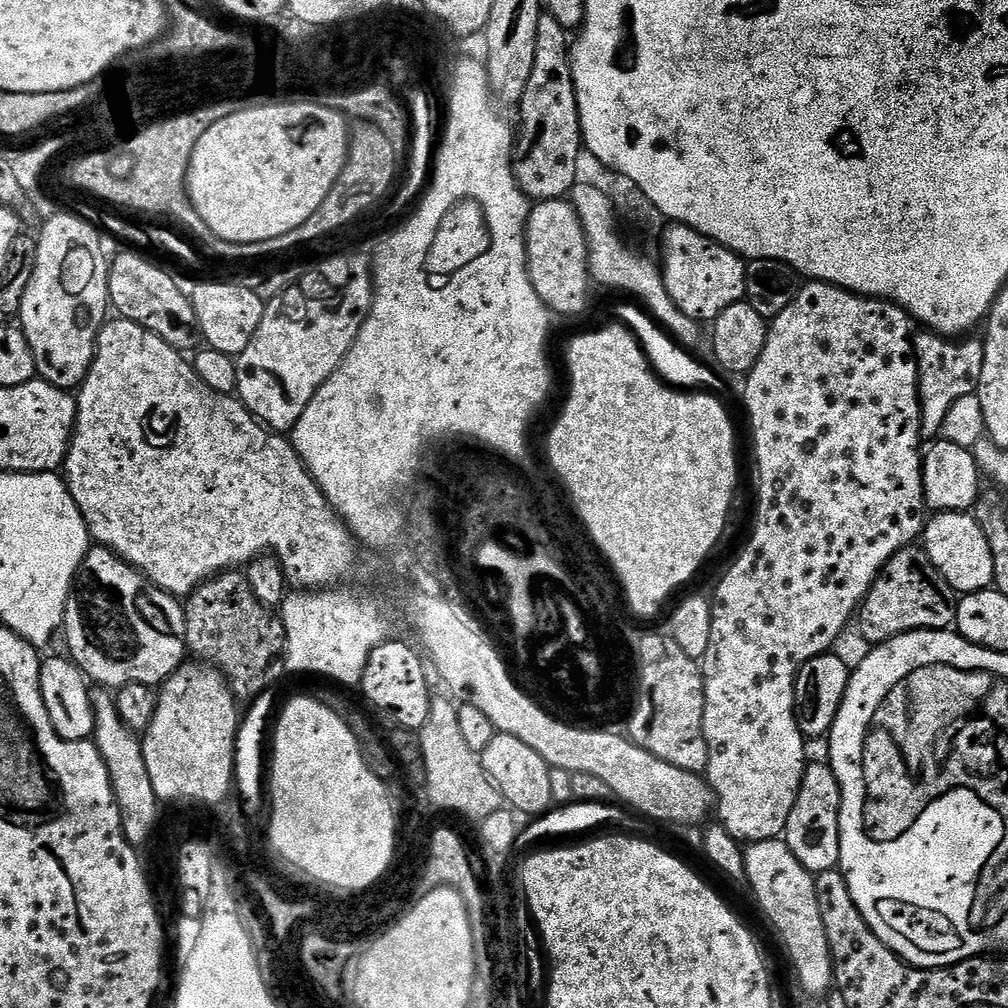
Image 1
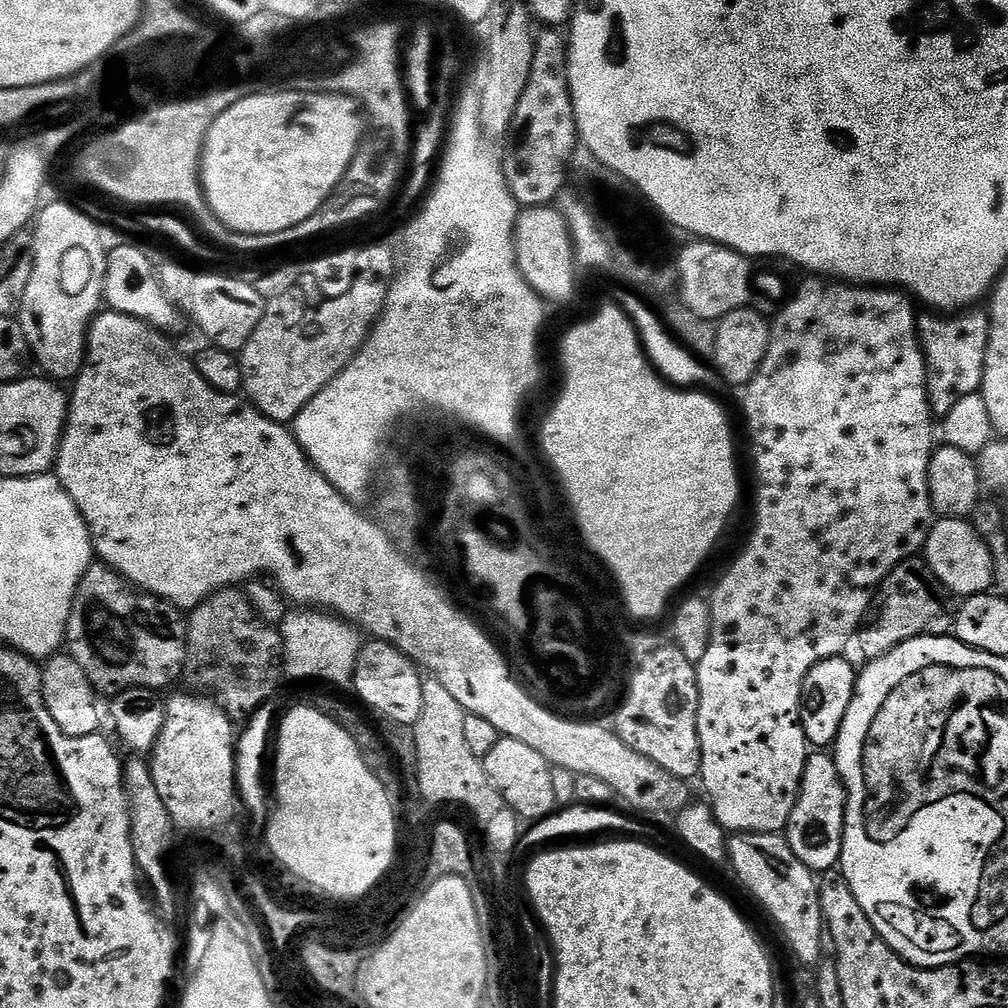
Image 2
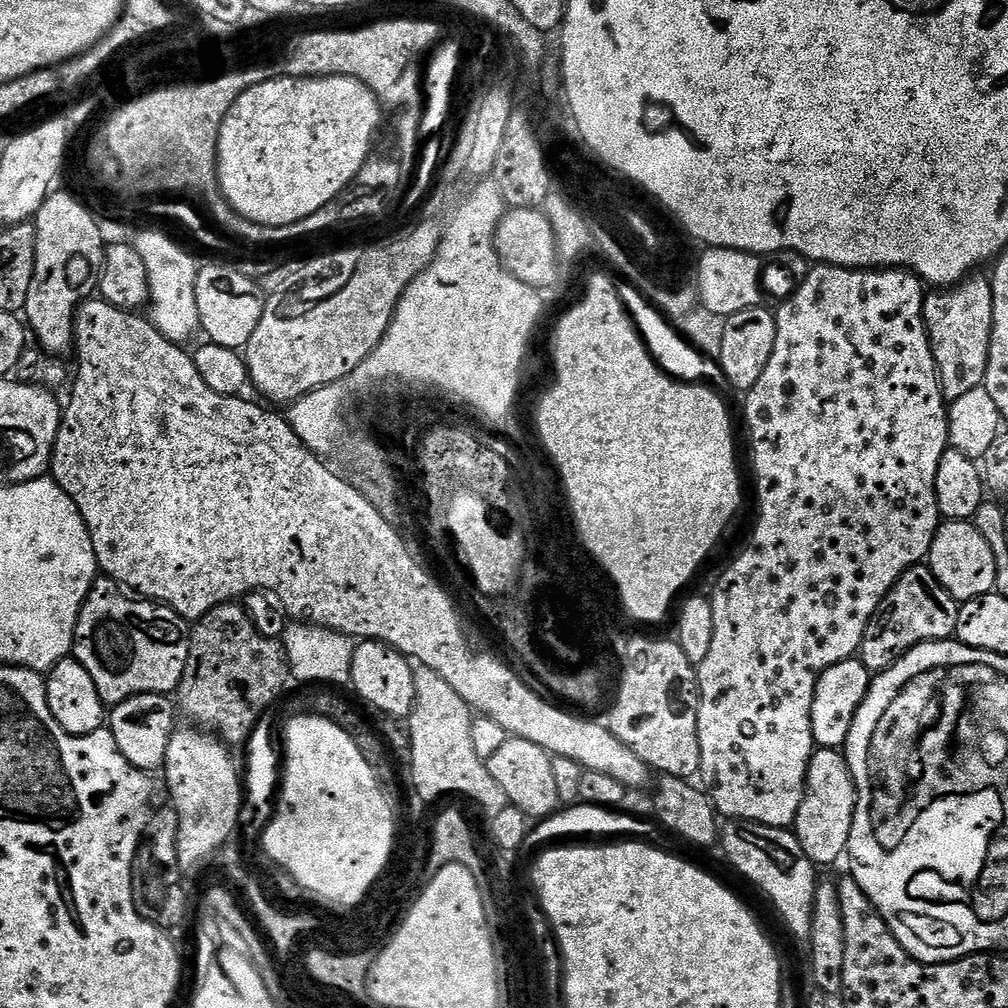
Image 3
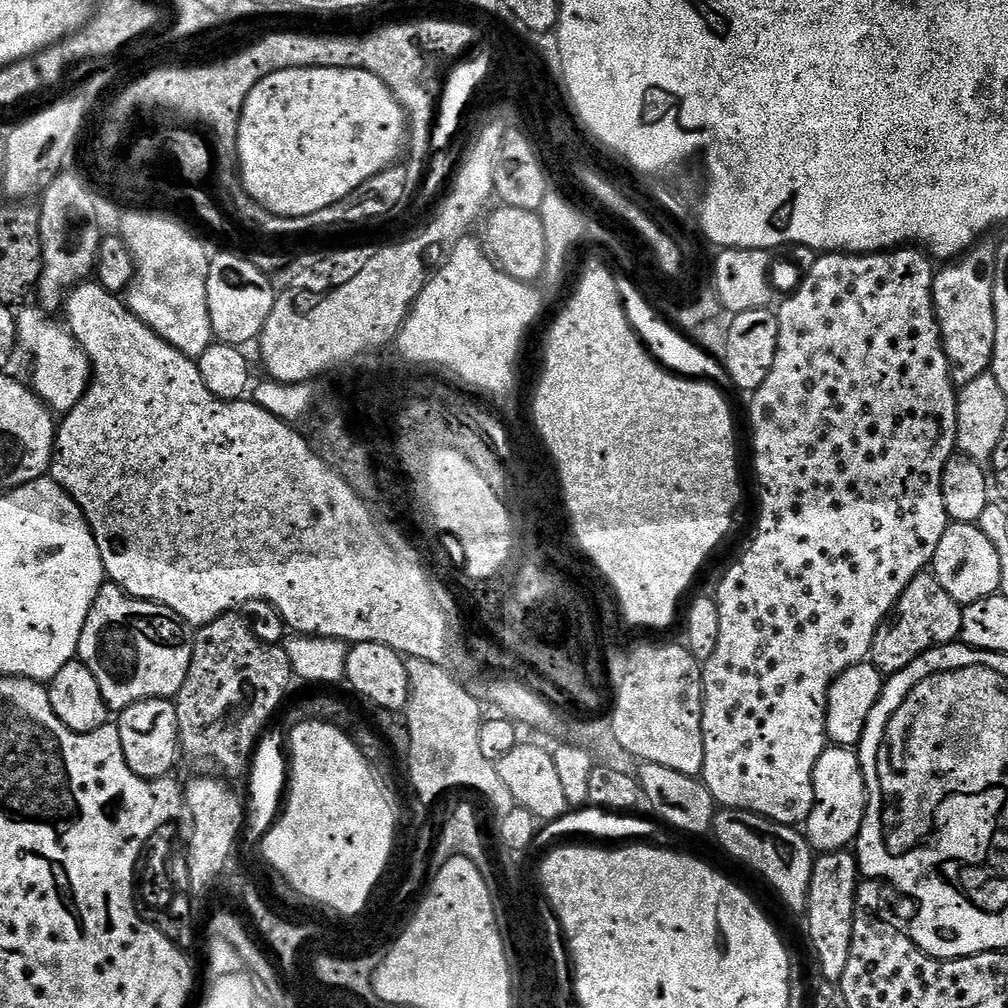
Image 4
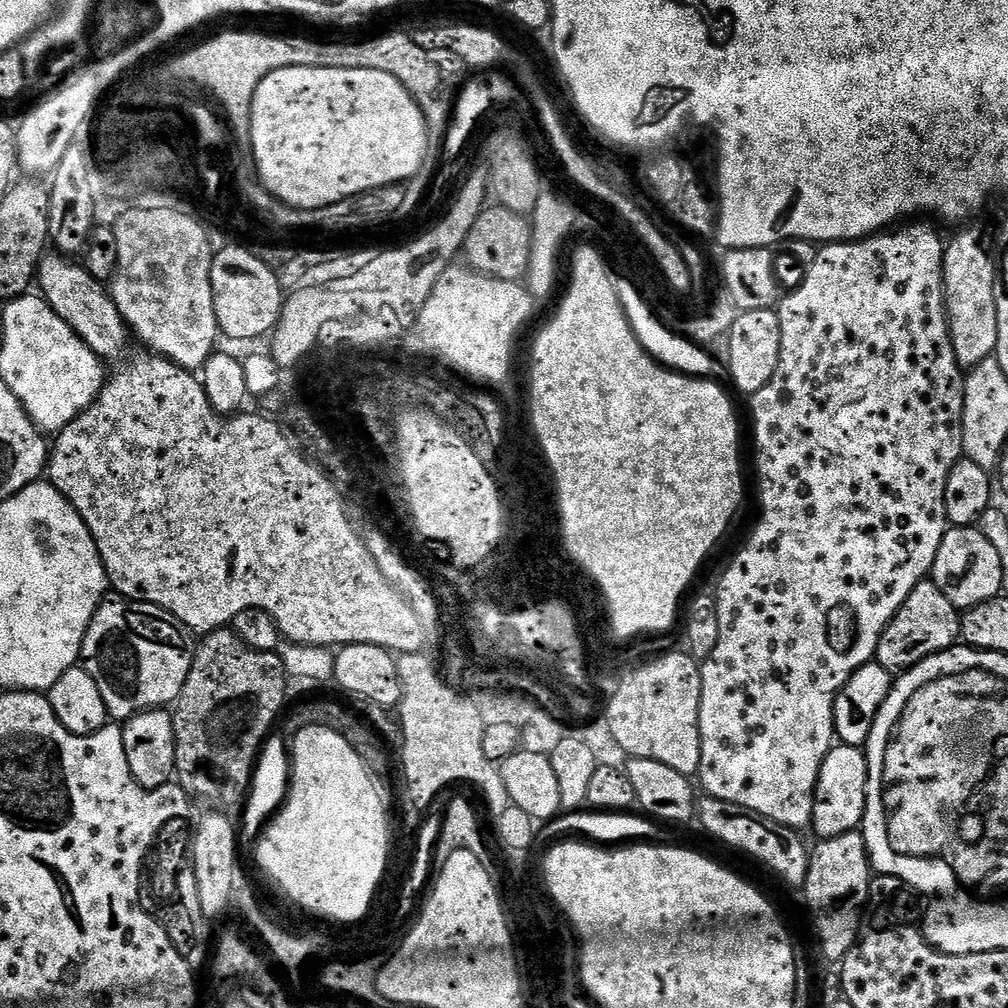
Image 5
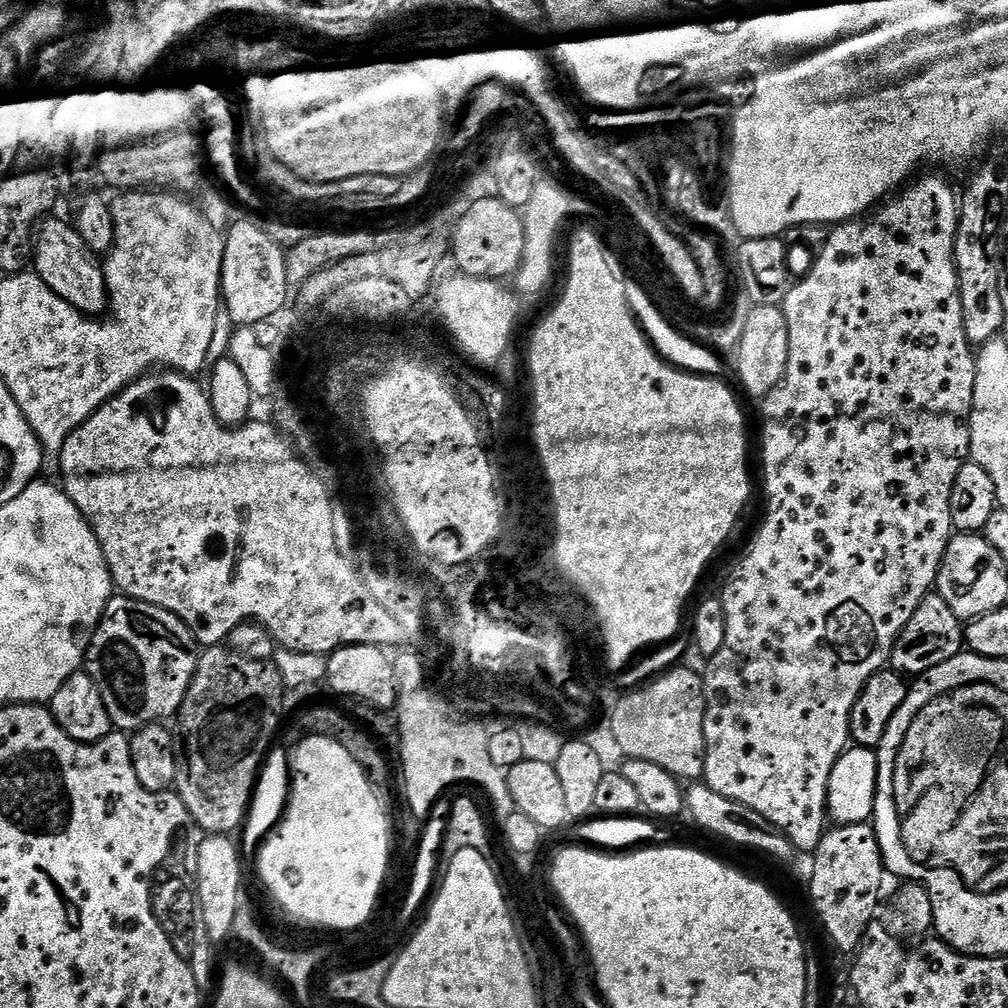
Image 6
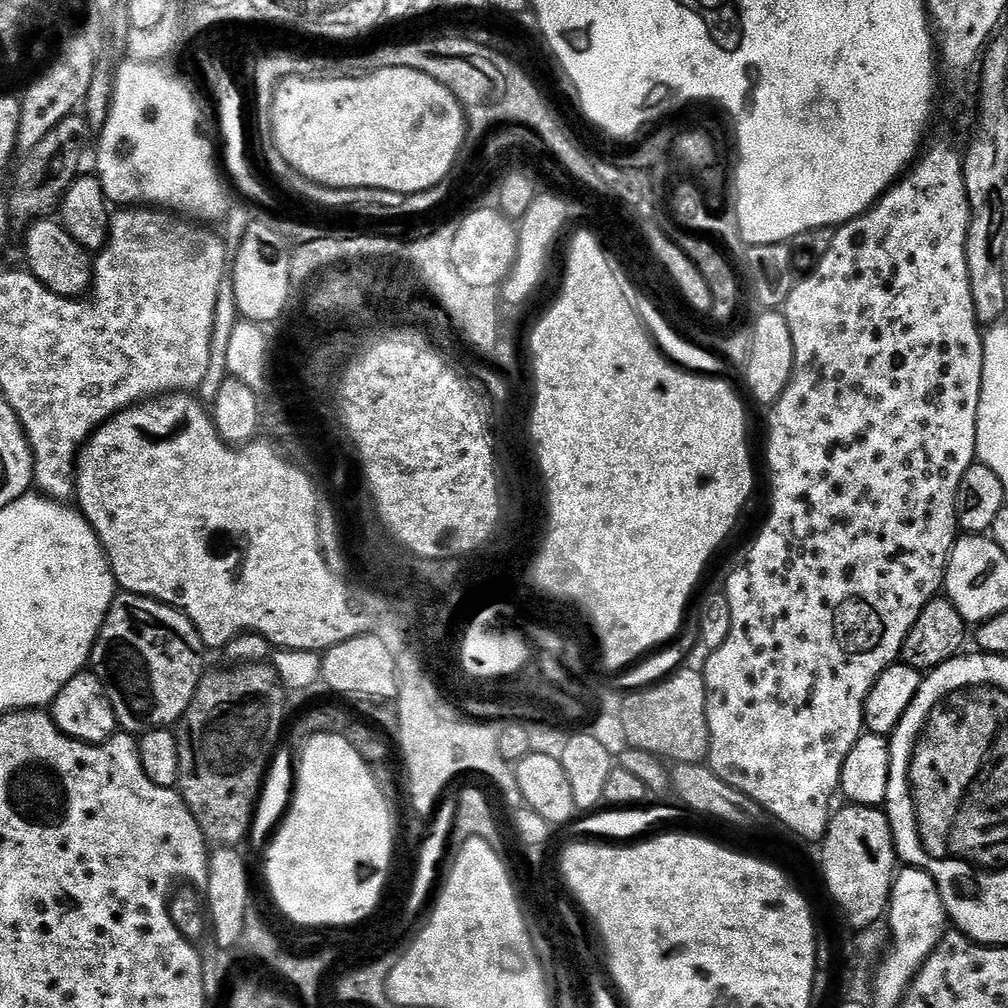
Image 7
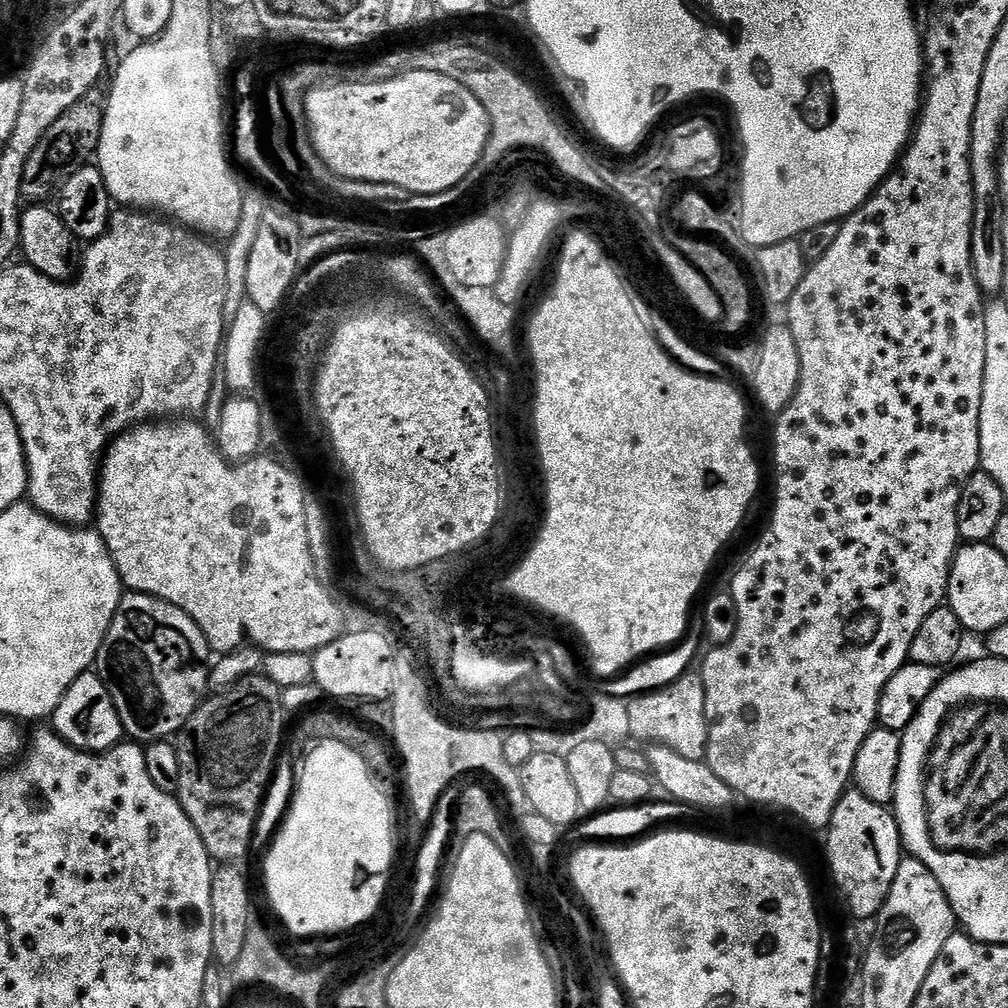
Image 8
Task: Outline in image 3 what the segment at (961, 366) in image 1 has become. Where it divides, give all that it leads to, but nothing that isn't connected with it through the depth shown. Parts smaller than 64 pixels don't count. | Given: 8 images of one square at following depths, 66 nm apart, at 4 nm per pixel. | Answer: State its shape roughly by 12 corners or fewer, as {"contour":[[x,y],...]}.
{"contour":[[991,279],[929,291],[922,306],[945,401],[984,382]]}

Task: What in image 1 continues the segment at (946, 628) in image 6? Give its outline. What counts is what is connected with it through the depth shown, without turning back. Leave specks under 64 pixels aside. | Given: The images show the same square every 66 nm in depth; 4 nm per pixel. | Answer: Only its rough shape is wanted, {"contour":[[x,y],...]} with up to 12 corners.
{"contour":[[923,547],[894,553],[858,609],[875,646],[948,630],[958,593]]}

